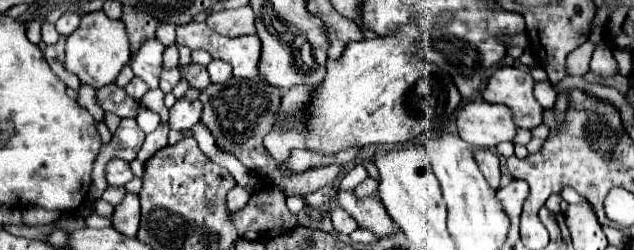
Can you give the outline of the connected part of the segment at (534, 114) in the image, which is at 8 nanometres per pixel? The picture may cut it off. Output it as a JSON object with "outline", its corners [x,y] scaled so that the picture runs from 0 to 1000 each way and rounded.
{"outline":[[[787,268],[768,324],[759,372],[768,412],[800,420],[809,452],[812,500],[841,516],[856,484],[856,428],[841,388],[841,308],[822,268]]]}

